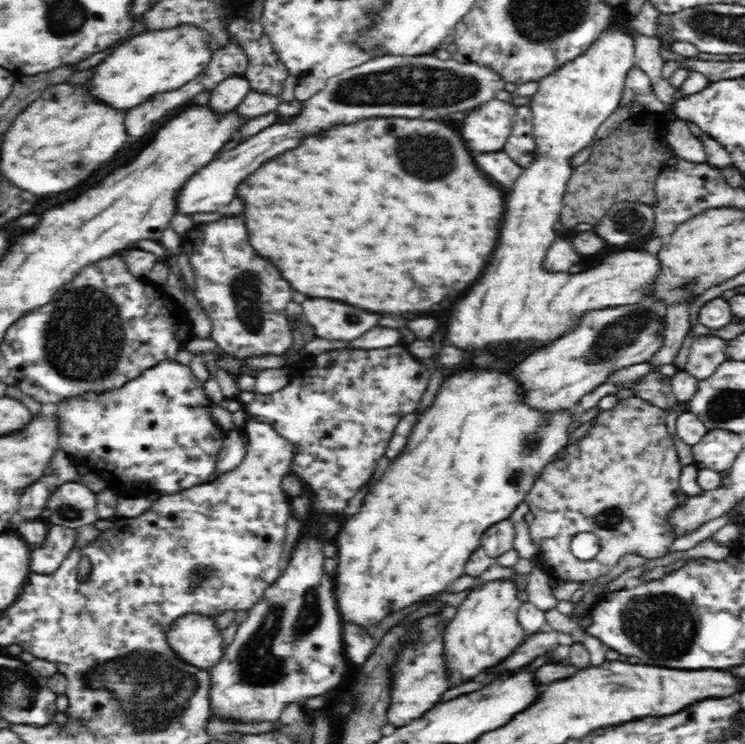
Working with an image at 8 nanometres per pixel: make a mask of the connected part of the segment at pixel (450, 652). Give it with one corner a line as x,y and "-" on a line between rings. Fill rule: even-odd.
512,580
482,583
469,592
456,611
451,614
451,618
448,619
450,624
444,626
442,632
442,656
448,682
454,684
472,682
478,676
488,674
494,666
502,664
508,656
512,656
520,648
524,631
517,621
517,610
521,604
522,601
516,595
516,586

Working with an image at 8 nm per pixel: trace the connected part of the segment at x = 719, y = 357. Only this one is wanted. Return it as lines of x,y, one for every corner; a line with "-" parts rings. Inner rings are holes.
699,335
691,344
684,370
697,379
710,376
724,361
724,340
716,336

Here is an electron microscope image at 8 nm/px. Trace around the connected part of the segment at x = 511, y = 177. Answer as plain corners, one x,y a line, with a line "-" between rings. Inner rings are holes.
478,152
476,158
478,158
478,166
482,166
482,170
502,186
512,186
512,182
518,178
524,167
506,152
490,152
490,154

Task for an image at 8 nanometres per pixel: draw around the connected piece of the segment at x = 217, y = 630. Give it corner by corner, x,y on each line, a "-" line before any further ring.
196,613
180,618
170,630
170,645
189,663
211,669
226,652
224,628
218,619

